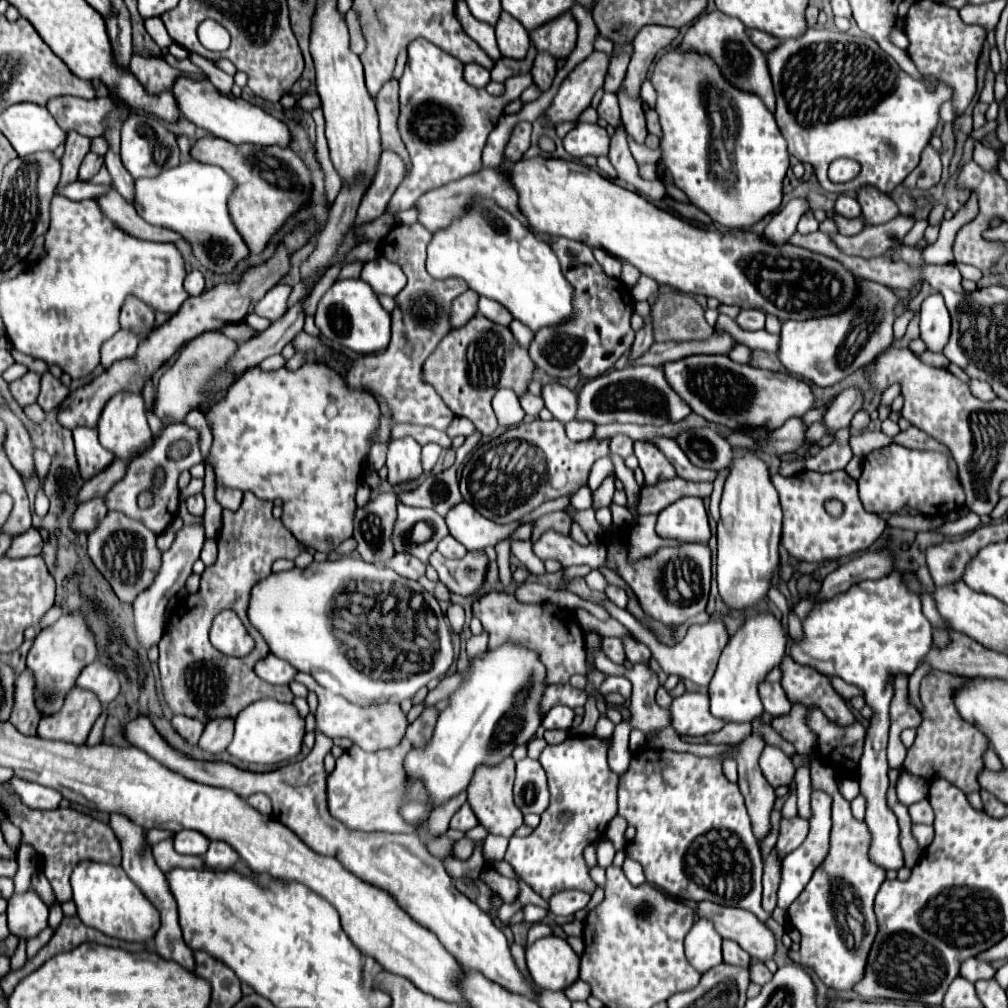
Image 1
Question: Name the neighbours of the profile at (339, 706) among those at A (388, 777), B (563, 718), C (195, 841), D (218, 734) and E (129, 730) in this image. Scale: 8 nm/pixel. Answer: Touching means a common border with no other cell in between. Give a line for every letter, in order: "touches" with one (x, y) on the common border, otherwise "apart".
A: touches (382, 748)
B: apart
C: apart
D: apart
E: touches (324, 734)

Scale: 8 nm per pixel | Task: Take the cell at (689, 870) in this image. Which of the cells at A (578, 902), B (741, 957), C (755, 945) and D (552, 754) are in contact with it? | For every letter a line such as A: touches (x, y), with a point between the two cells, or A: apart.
A: apart
B: apart
C: touches (734, 906)
D: touches (617, 795)

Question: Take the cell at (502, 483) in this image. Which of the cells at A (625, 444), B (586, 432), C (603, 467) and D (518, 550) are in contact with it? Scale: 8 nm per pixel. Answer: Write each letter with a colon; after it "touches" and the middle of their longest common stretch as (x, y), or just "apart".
A: touches (609, 445)
B: touches (573, 440)
C: touches (592, 467)
D: apart

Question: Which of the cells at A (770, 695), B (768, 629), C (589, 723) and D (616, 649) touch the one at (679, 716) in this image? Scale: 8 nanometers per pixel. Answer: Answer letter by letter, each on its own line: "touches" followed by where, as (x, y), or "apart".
A: apart
B: touches (710, 709)
C: apart
D: apart

